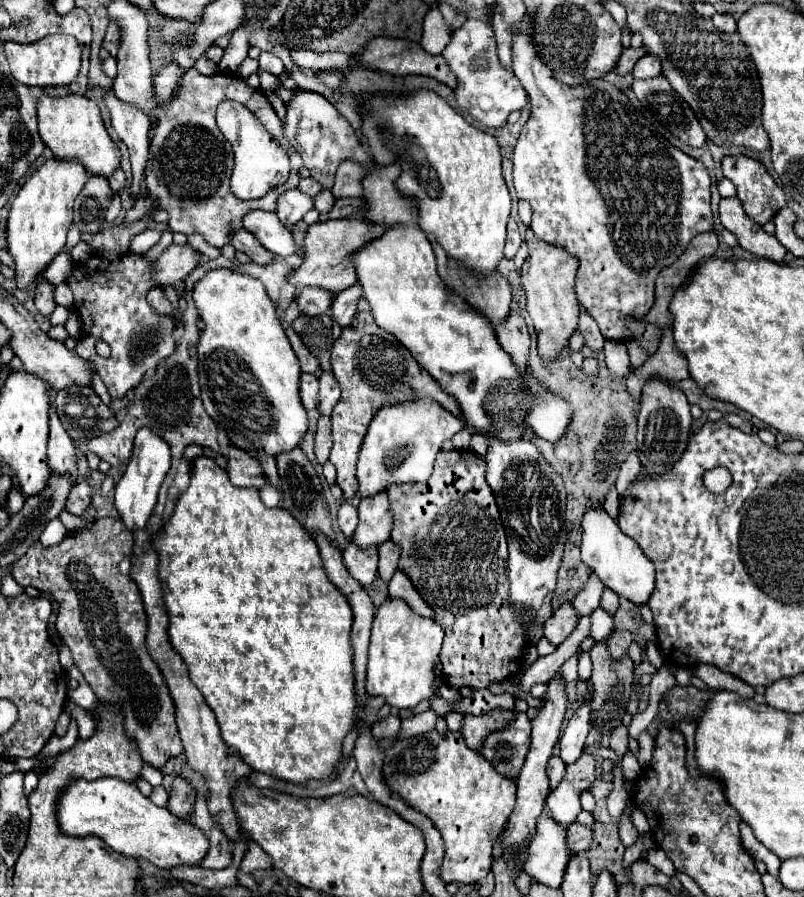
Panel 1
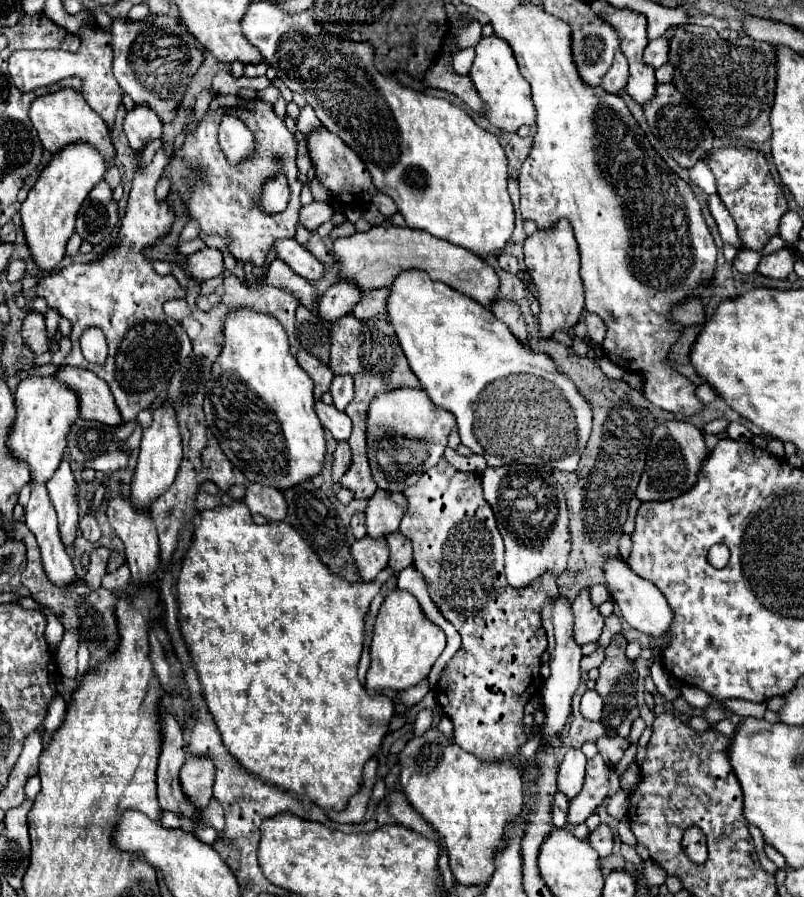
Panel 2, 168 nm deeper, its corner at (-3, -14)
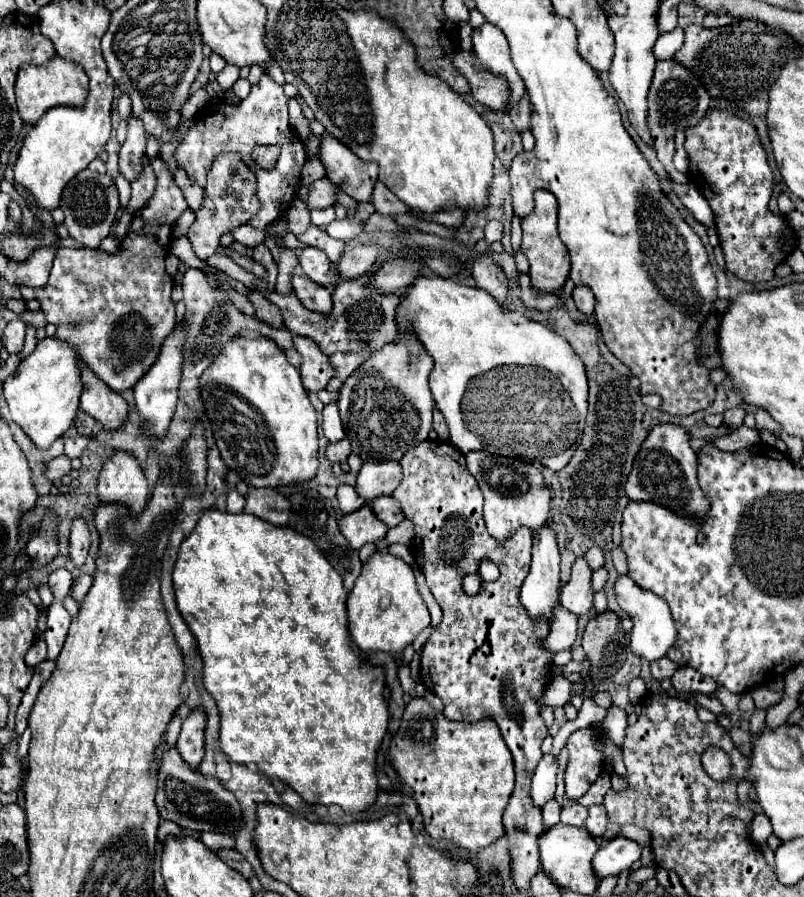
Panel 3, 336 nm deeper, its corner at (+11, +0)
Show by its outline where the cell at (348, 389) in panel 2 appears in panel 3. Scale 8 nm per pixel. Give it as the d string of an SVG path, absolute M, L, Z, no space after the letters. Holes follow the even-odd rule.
M370 351L364 353L334 353L330 357L332 367L336 369L336 377L328 383L328 391L338 391L340 385L344 383L344 379L362 363L370 357Z

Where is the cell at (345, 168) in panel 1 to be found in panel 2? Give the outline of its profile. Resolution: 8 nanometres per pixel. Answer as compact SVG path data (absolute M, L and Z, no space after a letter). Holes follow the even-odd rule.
M376 191L374 195L372 195L372 203L378 207L378 211L382 213L382 215L394 215L396 213L396 207L394 207L394 201L388 197L388 195L382 195L380 191Z

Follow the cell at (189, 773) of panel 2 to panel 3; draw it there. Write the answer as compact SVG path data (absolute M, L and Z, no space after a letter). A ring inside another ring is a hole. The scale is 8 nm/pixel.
M200 707L192 709L182 721L182 731L176 749L180 751L182 759L194 769L200 765L204 757L204 729L206 729L206 711Z

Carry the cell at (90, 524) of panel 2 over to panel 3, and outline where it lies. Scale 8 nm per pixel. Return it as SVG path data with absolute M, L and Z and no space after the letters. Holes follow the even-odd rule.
M76 519L72 525L72 533L70 533L70 561L76 565L76 569L84 565L88 547L90 547L90 535L88 535L86 521Z

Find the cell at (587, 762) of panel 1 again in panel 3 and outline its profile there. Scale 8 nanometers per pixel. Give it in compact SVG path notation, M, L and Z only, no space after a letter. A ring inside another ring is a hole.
M594 727L578 729L568 737L570 761L564 773L566 797L582 797L604 769L604 755L598 751L600 733Z

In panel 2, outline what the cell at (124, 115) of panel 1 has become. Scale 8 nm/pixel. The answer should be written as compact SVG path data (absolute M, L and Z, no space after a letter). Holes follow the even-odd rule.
M158 149L148 165L142 163L142 153L144 151L134 151L136 169L132 189L114 243L100 259L84 265L68 265L62 271L42 277L36 285L36 293L48 301L48 307L58 309L62 317L72 323L70 339L74 349L62 365L82 367L104 379L116 399L122 421L136 419L140 409L150 407L154 399L164 395L170 375L174 375L182 359L192 351L186 331L178 321L166 317L162 311L162 305L168 299L184 299L186 291L174 275L158 275L152 269L152 263L142 255L144 247L154 245L156 239L166 235L174 223L174 211L166 201L158 203L154 195L162 169L168 163L168 153ZM90 327L98 327L106 335L108 359L104 365L86 361L80 351L80 335Z

